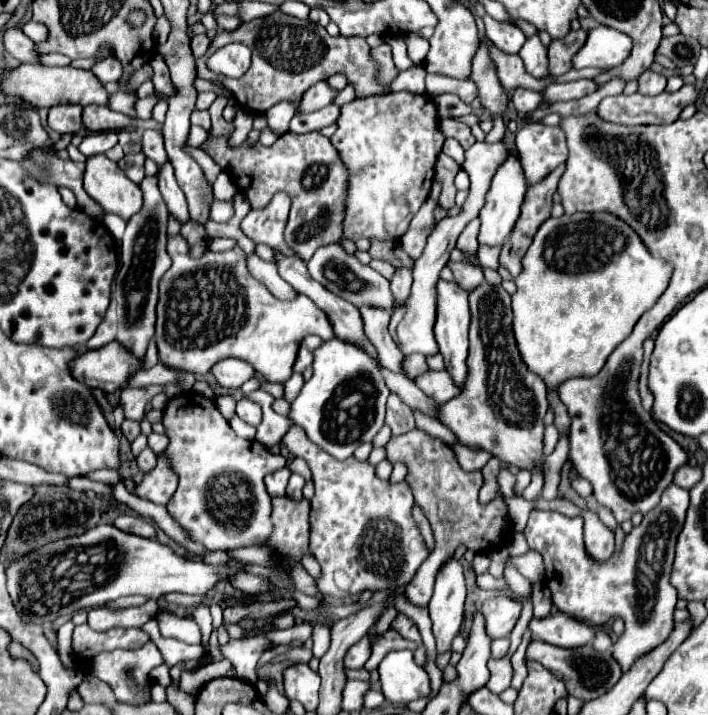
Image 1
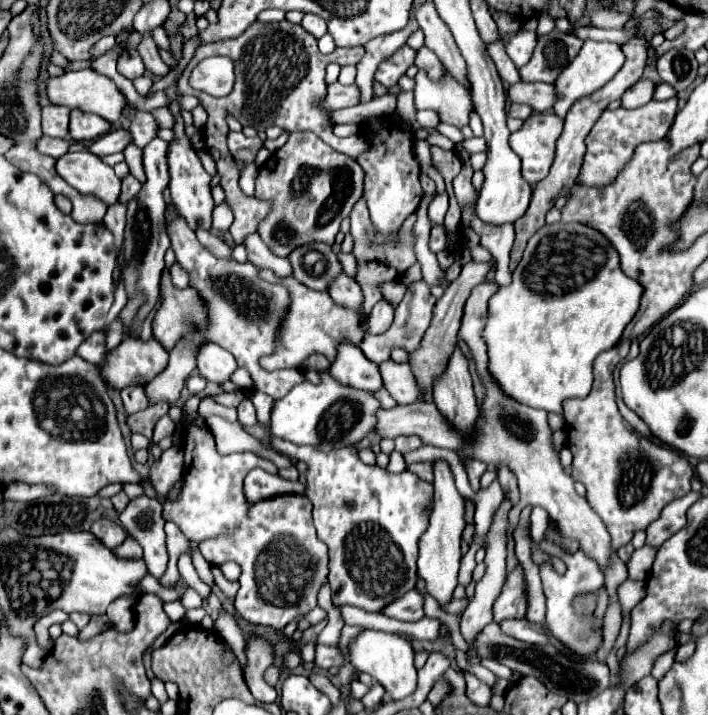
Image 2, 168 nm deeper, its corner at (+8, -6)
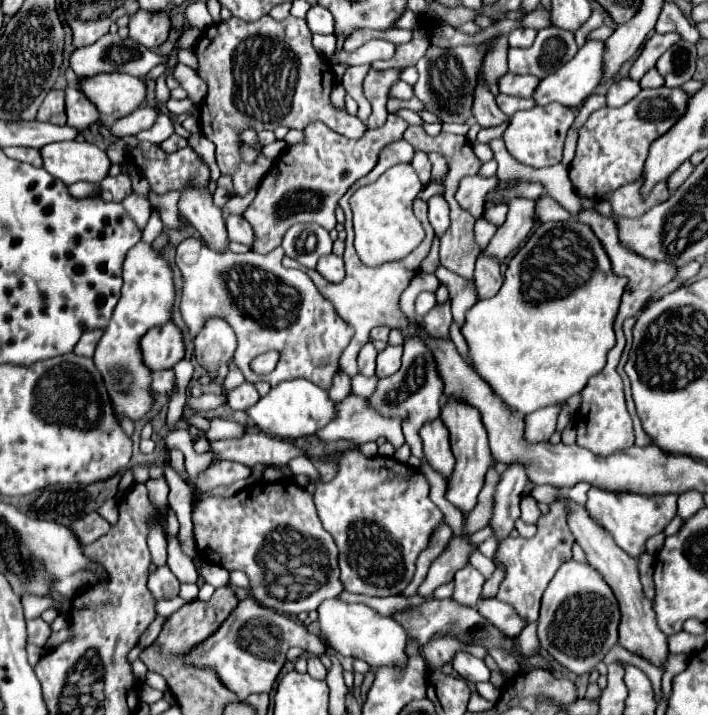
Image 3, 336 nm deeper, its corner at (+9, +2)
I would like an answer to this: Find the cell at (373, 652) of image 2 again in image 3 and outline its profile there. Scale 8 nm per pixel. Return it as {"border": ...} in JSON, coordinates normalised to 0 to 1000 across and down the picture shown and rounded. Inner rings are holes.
{"border":[[[480,836],[458,839],[449,850],[449,870],[458,895],[483,917],[514,923],[517,929],[537,934],[551,929],[571,929],[571,903],[573,903],[573,884],[559,867],[534,859],[528,850],[517,845],[497,845]]]}

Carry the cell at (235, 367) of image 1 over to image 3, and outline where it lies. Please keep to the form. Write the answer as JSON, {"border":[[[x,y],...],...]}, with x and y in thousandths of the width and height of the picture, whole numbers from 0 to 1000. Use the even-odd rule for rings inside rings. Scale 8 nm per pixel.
{"border":[[[294,445],[282,467],[274,473],[274,481],[280,509],[294,520],[305,520],[331,498],[333,470],[319,448]]]}

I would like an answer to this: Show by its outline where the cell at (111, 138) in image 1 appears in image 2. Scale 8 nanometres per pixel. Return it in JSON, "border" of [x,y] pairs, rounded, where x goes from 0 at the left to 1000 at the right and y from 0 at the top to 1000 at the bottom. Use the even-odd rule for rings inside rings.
{"border":[[[165,179],[165,182],[157,182],[157,185],[140,190],[123,210],[145,221],[145,218],[154,218],[162,213],[174,213],[174,207],[179,204],[182,196],[185,196],[185,187],[174,179]]]}

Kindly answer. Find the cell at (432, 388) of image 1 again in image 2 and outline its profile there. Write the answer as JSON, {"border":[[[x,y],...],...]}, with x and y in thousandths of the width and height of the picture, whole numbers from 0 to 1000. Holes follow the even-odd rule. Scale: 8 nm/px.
{"border":[[[547,503],[535,509],[544,545],[561,559],[561,565],[583,565],[600,557],[600,545],[595,545],[583,517],[578,509],[561,509]]]}

